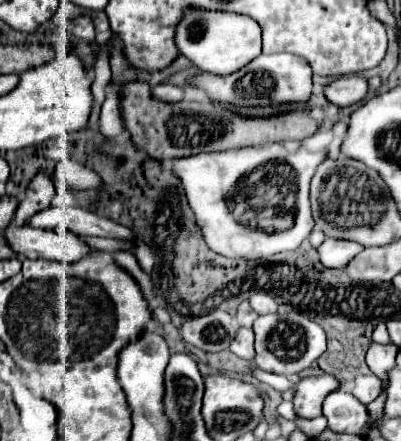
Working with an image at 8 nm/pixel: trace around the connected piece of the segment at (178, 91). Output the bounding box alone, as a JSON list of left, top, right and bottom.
[153,83,185,101]

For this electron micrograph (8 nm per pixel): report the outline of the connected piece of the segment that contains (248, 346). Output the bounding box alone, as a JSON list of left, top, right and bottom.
[231,327,253,361]

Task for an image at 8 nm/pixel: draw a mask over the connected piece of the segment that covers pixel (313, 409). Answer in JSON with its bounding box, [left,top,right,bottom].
[293,375,337,419]

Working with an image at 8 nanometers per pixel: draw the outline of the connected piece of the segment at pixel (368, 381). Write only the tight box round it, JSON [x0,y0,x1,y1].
[351,375,381,405]

